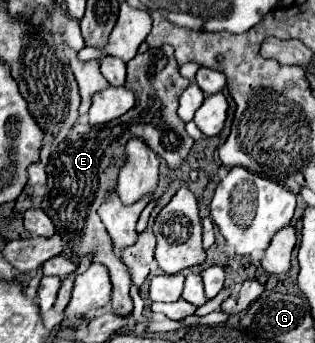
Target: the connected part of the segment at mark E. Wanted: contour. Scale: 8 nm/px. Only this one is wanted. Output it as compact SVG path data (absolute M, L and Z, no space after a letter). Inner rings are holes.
M166 44L150 48L144 54L136 54L128 62L128 78L126 78L126 88L134 92L136 106L130 108L130 112L126 112L118 120L112 120L110 124L74 126L72 132L66 136L66 140L56 146L46 164L48 194L42 202L42 208L54 220L62 240L72 248L74 258L76 254L78 258L82 258L86 252L94 252L94 262L102 262L110 270L112 312L118 316L130 316L134 308L132 298L128 294L130 276L122 260L112 252L112 240L98 216L98 208L102 204L102 198L106 196L106 190L118 178L118 170L124 164L124 144L130 138L134 136L142 138L174 170L184 162L194 140L186 134L184 122L178 118L176 108L178 96L184 92L188 84L190 82L182 78L178 72L172 46Z

